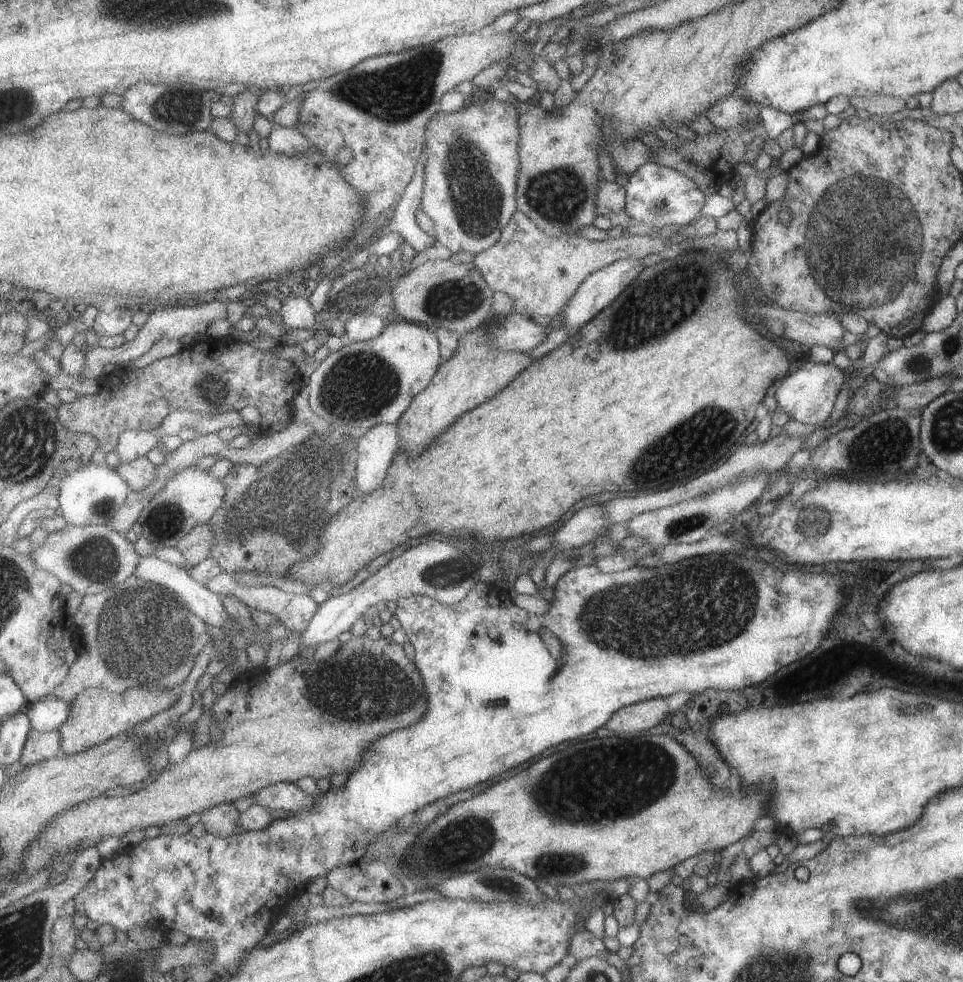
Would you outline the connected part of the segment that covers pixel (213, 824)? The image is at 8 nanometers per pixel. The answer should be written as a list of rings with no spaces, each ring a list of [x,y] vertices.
[[[234,803],[215,806],[202,814],[202,821],[207,832],[223,837],[234,836],[237,833],[247,831],[240,822],[241,818],[242,813],[234,806]]]

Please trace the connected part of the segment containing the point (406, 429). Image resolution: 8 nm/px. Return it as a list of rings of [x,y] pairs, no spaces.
[[[486,323],[472,334],[460,337],[460,346],[456,356],[450,358],[440,368],[434,382],[417,396],[409,411],[401,418],[401,448],[412,458],[420,458],[420,454],[424,456],[430,450],[430,446],[446,430],[450,430],[450,427],[456,424],[466,412],[470,412],[470,410],[482,406],[484,402],[492,400],[494,396],[498,396],[504,388],[510,387],[510,384],[522,372],[535,363],[529,353],[494,351],[489,346],[488,327],[488,323]]]

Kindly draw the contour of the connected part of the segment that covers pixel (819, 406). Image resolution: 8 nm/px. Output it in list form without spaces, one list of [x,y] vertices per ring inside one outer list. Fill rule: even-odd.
[[[807,359],[801,368],[776,380],[772,392],[775,393],[777,406],[780,406],[791,420],[798,420],[808,426],[824,427],[834,410],[838,393],[846,386],[848,376],[849,371],[838,368],[832,362],[815,363]]]

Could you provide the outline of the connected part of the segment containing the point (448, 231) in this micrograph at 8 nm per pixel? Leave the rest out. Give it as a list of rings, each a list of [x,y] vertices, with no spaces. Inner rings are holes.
[[[490,99],[469,105],[459,112],[440,112],[431,122],[427,133],[425,194],[423,211],[435,224],[433,235],[439,244],[452,253],[470,252],[477,256],[494,248],[510,227],[519,212],[519,179],[523,166],[521,158],[521,112],[520,101]]]

